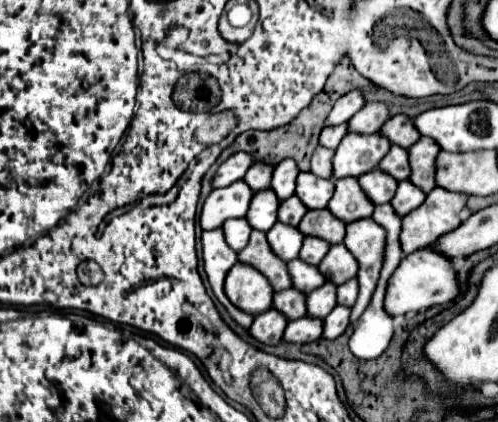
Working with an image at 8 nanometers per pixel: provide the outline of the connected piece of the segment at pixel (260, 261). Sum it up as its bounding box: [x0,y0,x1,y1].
[239,230,291,290]

